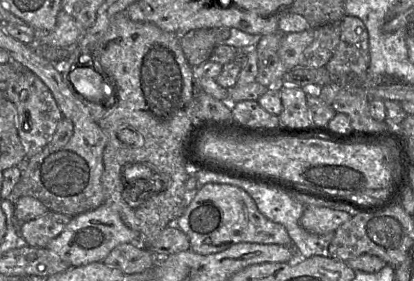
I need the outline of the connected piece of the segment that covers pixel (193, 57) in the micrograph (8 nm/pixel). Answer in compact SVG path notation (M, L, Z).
M202 28L191 30L180 35L180 46L188 63L196 68L210 60L217 46L215 31Z

